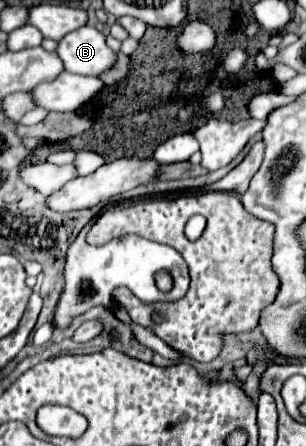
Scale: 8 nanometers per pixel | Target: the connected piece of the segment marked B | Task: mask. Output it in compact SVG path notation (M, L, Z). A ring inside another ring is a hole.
M90 25L68 33L58 43L56 53L64 61L66 71L78 75L100 77L116 63L116 53L106 45L104 33Z

